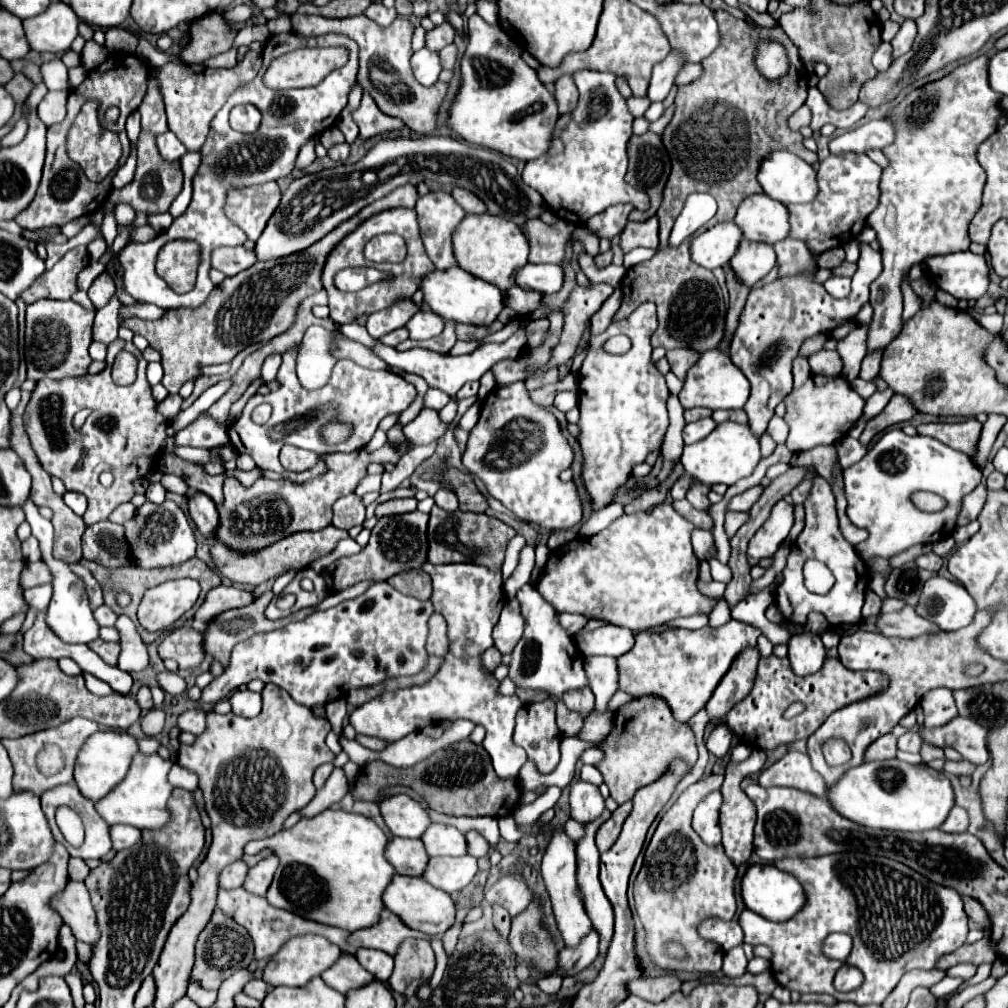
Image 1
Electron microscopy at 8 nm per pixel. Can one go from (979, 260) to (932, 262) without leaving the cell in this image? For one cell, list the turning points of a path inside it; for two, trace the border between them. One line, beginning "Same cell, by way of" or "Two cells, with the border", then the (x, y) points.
Same cell, by way of (955, 264)

